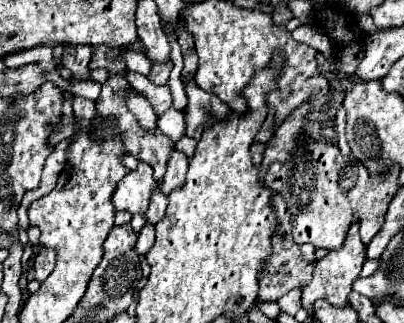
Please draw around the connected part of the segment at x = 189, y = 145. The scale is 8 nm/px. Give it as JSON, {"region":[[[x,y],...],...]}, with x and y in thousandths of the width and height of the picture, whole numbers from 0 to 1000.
{"region":[[[455,418],[455,424],[431,449],[431,461],[436,461],[436,467],[450,467],[450,474],[470,492],[470,486],[475,486],[475,474],[480,474],[480,461],[485,461],[485,437],[480,437],[480,430],[470,430],[465,418]]]}

